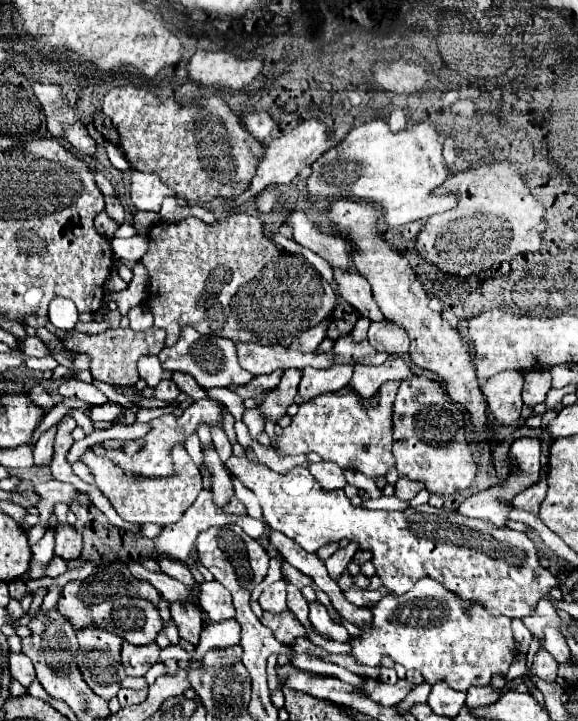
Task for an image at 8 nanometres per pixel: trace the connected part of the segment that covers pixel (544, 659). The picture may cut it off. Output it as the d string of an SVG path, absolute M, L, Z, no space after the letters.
M543 648L533 658L533 674L545 682L555 682L557 678L557 660Z

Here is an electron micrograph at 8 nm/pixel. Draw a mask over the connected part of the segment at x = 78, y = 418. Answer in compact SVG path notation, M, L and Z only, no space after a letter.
M69 410L67 414L71 414L75 418L75 422L85 430L85 434L91 434L93 432L93 422L87 418L85 412L81 412L81 410Z

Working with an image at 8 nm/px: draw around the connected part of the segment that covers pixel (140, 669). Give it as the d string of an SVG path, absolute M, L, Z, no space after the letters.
M123 642L121 646L121 662L125 666L127 676L145 676L145 672L159 662L161 648L151 642L145 646L135 646L129 642Z

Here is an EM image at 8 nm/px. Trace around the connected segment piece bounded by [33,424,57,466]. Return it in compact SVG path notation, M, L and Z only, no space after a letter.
M57 424L51 426L47 432L43 432L35 444L35 464L41 466L41 464L47 464L51 462L51 456L53 456L53 442L55 442L55 434L57 434Z

